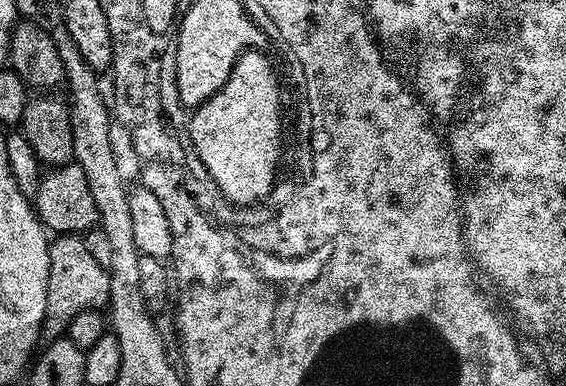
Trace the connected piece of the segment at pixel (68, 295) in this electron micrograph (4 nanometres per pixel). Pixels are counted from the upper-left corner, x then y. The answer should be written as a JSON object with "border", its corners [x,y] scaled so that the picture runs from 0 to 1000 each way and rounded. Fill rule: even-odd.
{"border":[[[113,606],[87,635],[87,725],[80,756],[80,819],[72,876],[78,889],[113,873],[131,824],[152,803],[180,806],[193,777],[189,692],[171,684],[147,630],[145,614]]]}

